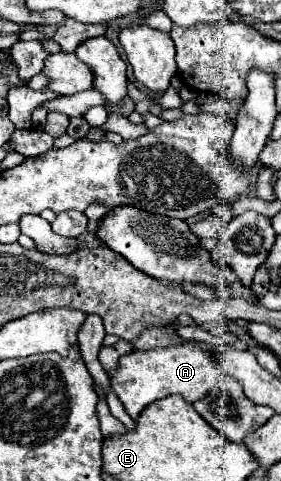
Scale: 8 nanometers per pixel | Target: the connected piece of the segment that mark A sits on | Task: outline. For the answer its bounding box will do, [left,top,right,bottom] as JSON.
[109,341,227,419]

